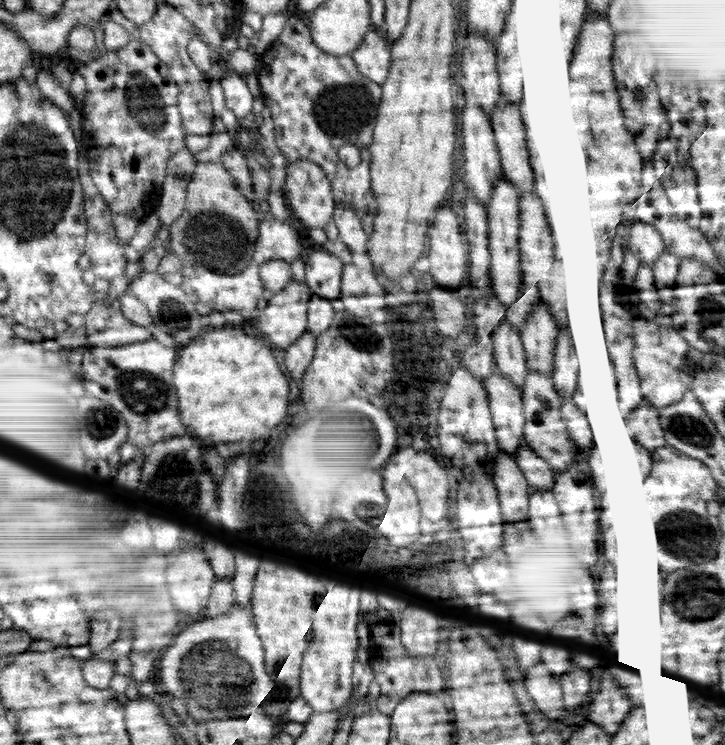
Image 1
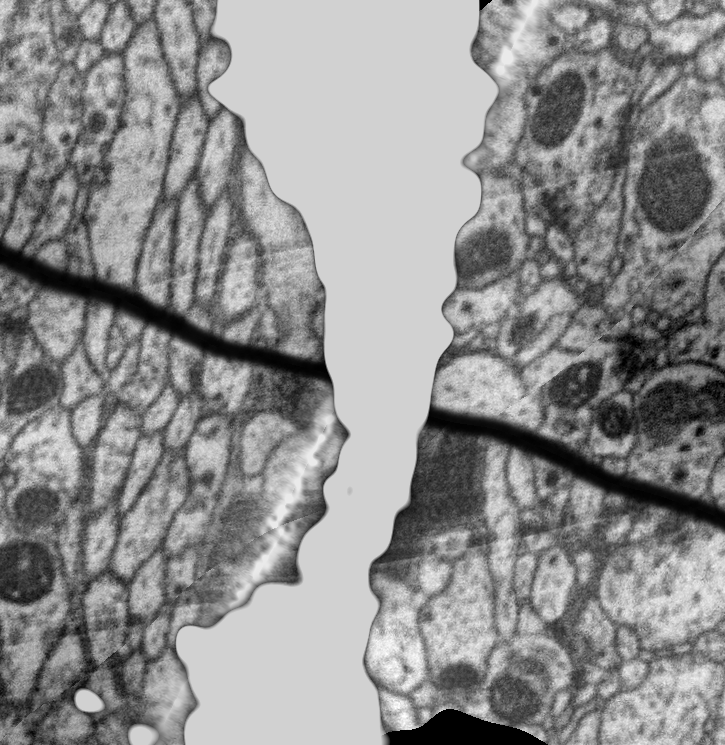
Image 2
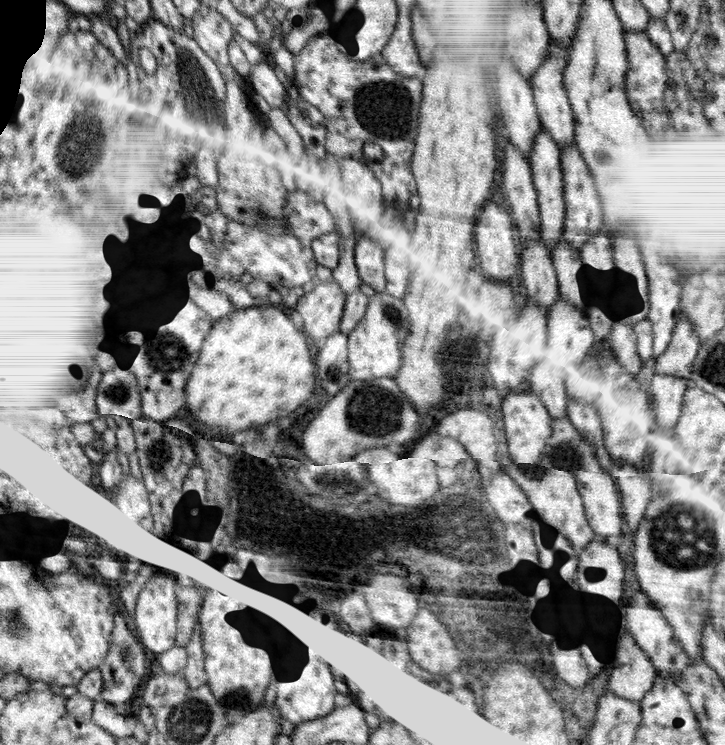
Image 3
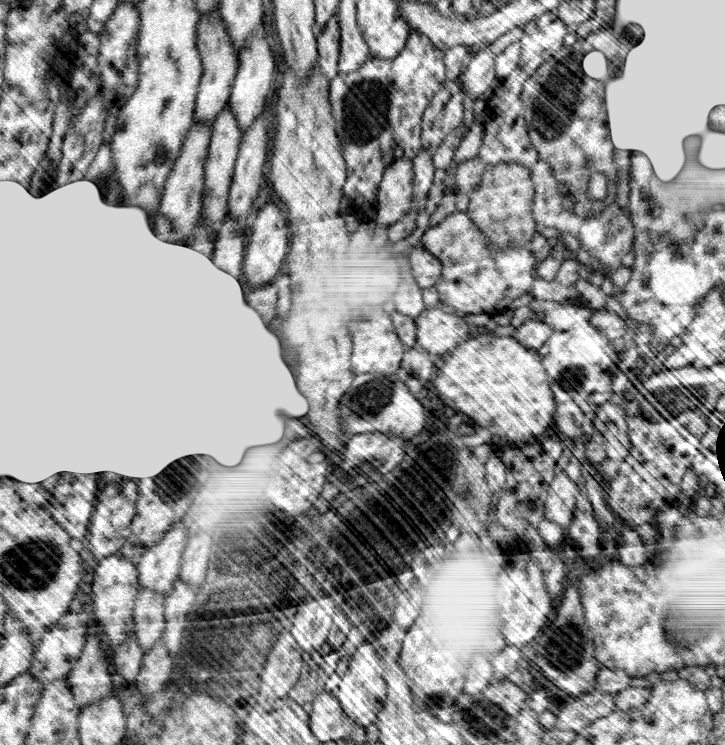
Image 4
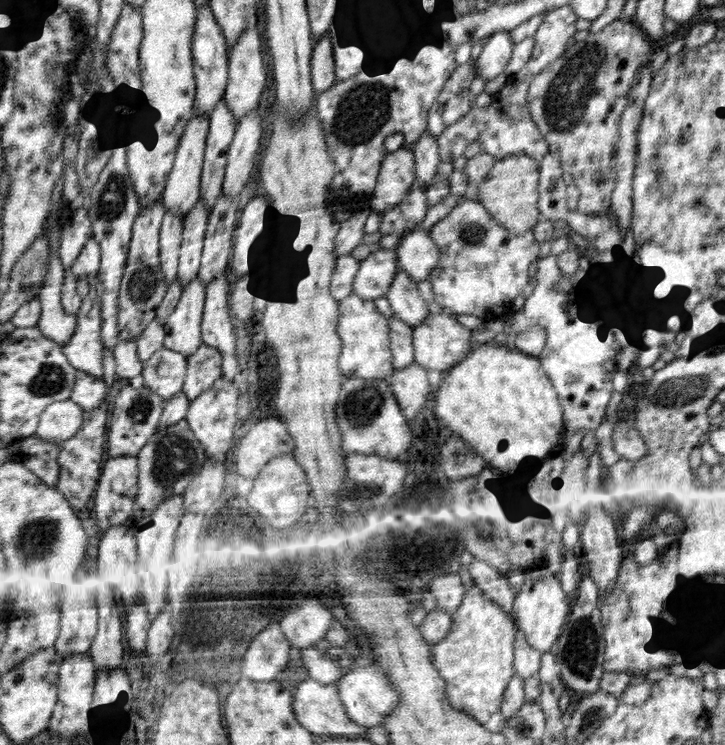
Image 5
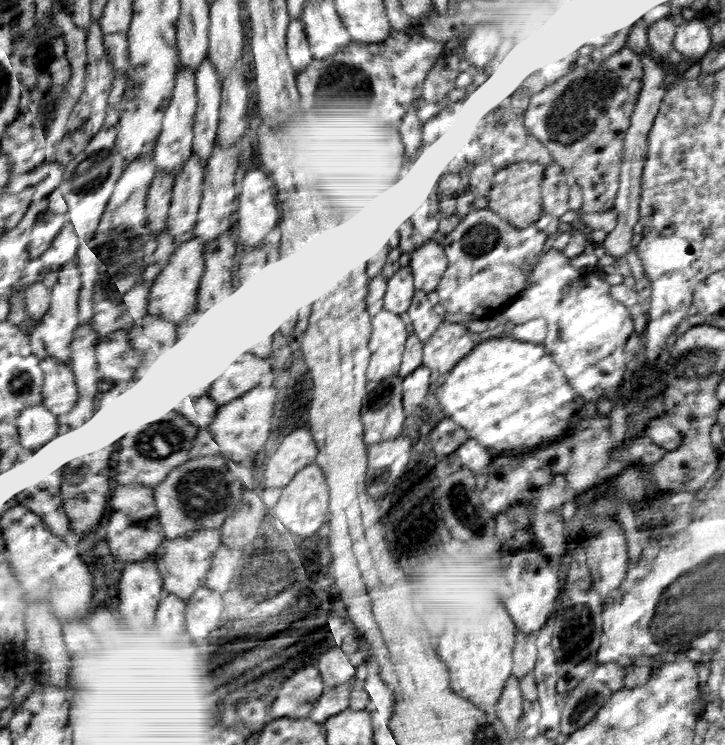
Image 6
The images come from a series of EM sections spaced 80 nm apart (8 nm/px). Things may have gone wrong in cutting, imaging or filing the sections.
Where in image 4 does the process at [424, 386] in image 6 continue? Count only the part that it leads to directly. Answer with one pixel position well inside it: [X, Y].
[418, 369]

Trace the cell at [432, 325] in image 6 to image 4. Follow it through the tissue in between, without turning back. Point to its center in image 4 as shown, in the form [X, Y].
[408, 297]

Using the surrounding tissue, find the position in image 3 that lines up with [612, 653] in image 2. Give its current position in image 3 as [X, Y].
[104, 688]

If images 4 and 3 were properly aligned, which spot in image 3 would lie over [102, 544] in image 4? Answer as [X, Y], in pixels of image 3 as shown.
[608, 519]

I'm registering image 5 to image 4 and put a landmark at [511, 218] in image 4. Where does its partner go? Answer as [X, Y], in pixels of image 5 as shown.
[515, 210]

